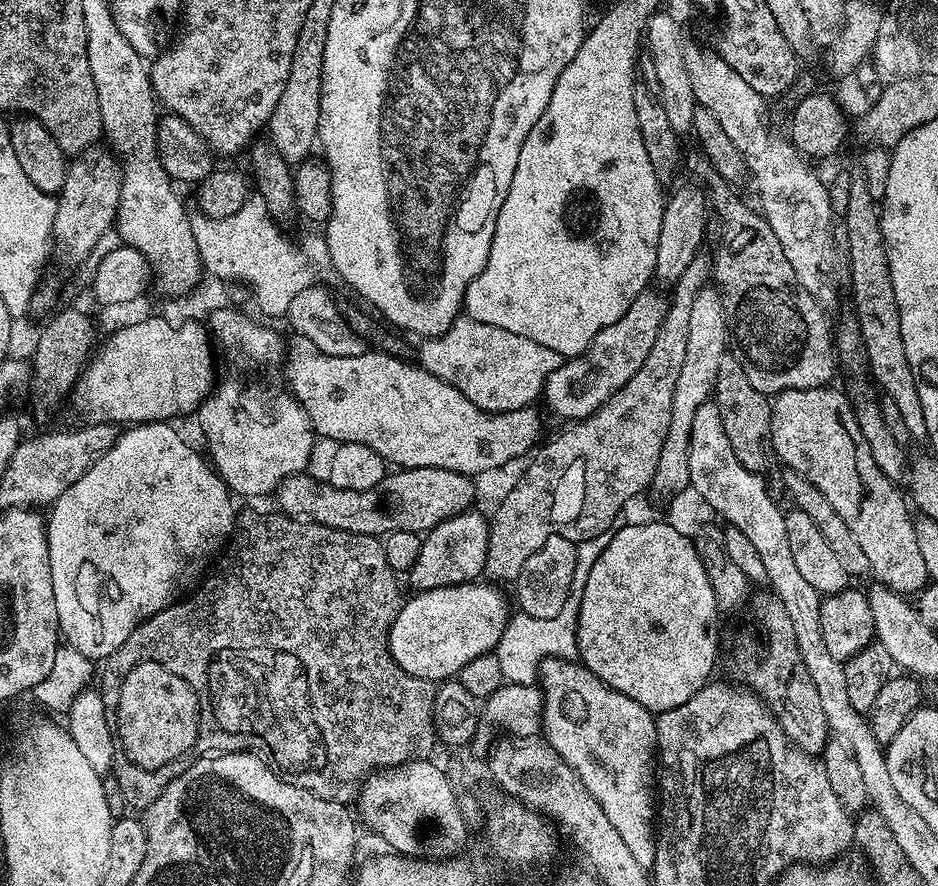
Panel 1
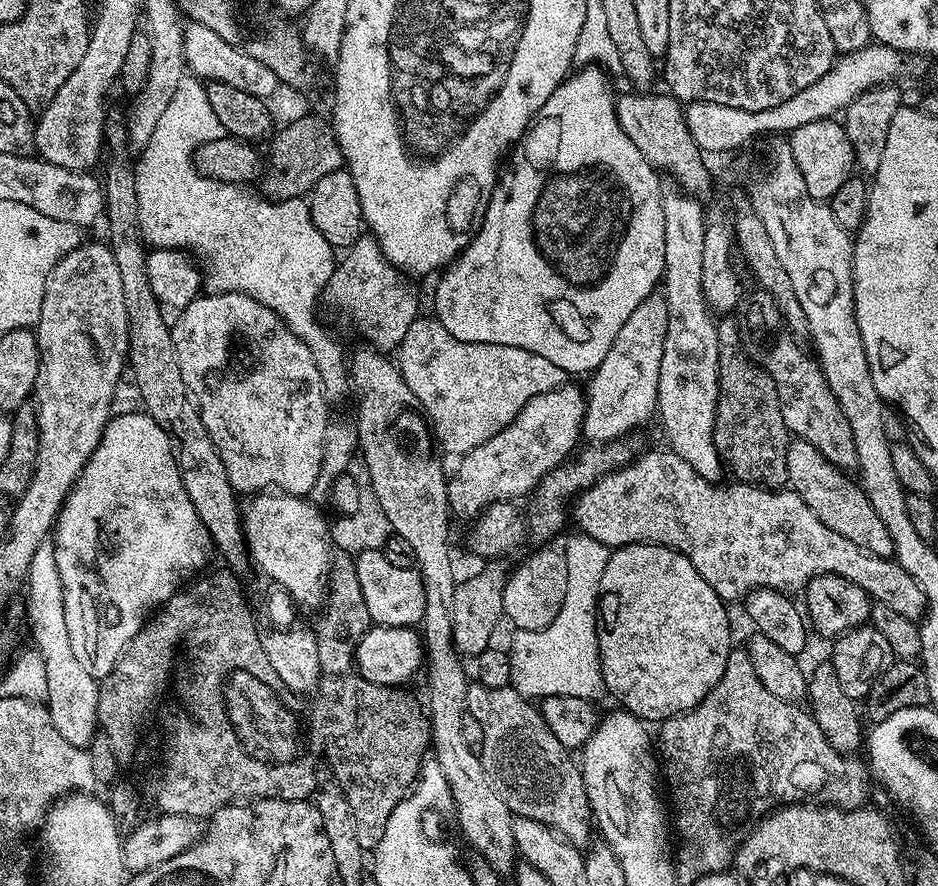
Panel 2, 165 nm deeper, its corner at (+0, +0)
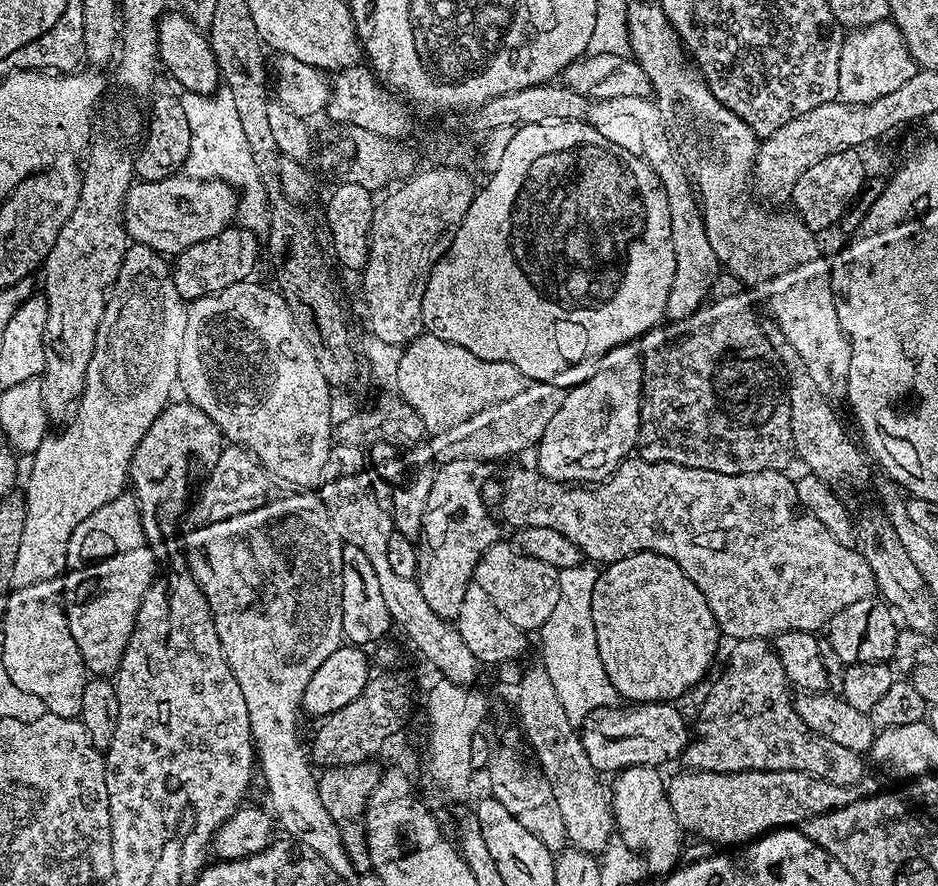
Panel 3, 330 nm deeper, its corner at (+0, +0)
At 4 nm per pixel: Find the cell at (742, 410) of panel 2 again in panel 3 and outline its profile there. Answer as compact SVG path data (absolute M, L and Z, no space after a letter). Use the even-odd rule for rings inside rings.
M721 274L714 282L714 286L708 292L704 303L686 322L688 333L677 344L668 345L668 336L663 332L663 327L657 326L639 337L640 361L644 367L644 385L641 398L641 424L638 430L638 438L635 451L639 459L655 464L677 464L687 468L698 470L714 470L718 474L730 474L741 476L742 474L758 474L759 472L784 472L787 464L794 460L792 447L792 431L790 430L790 398L786 387L782 369L772 353L770 342L766 338L762 327L761 317L756 317L757 305L754 296L749 289L736 276Z

